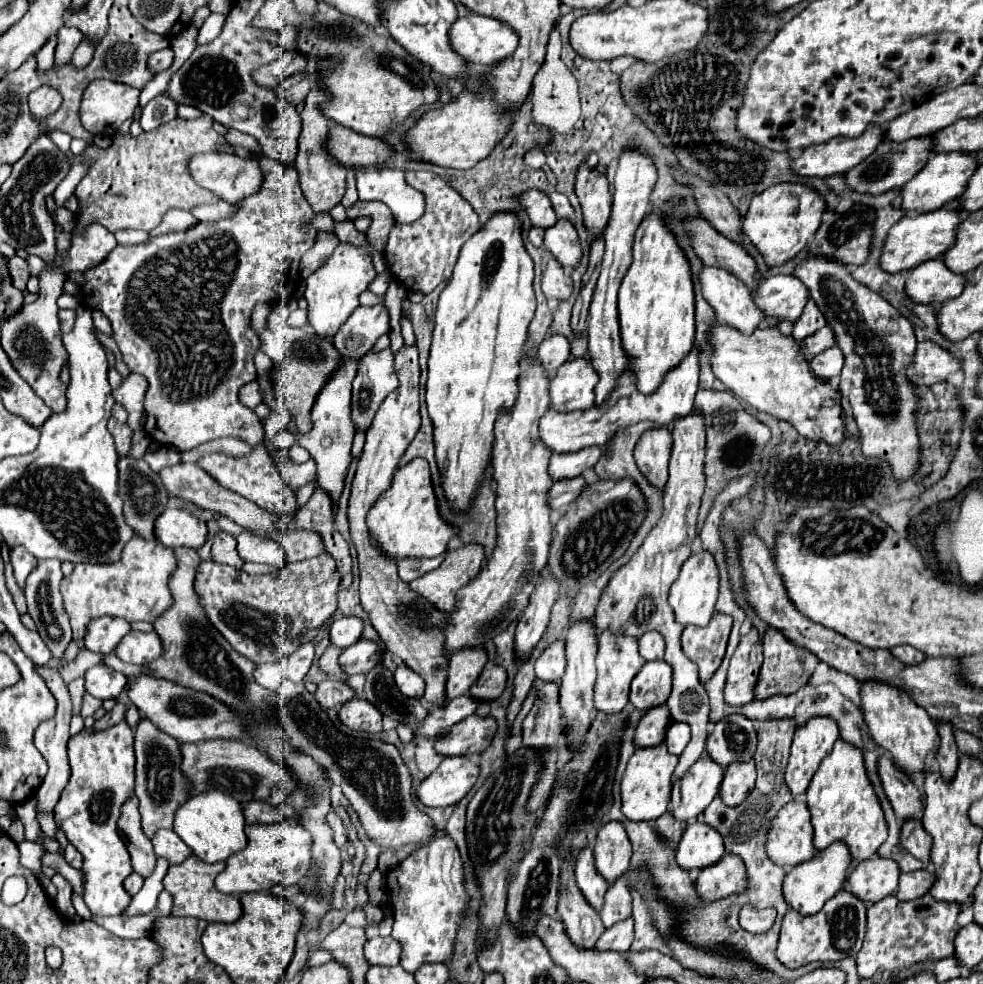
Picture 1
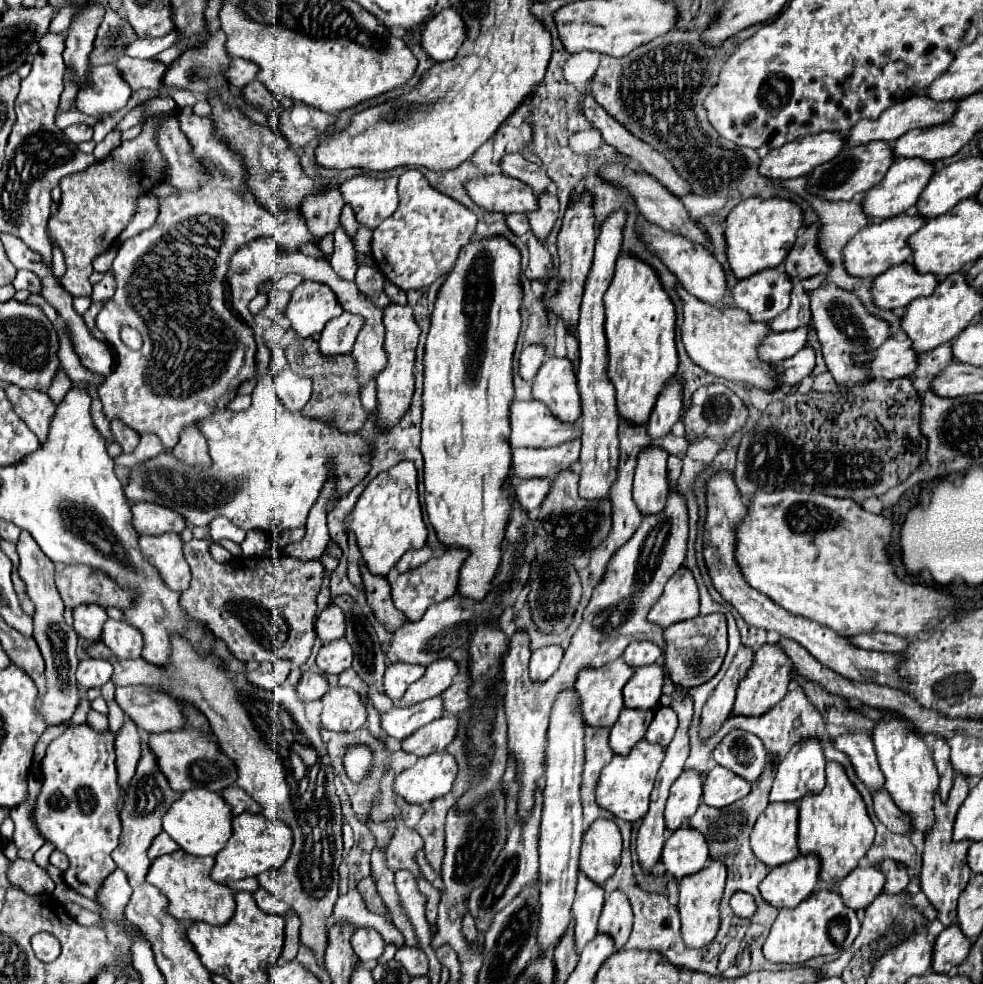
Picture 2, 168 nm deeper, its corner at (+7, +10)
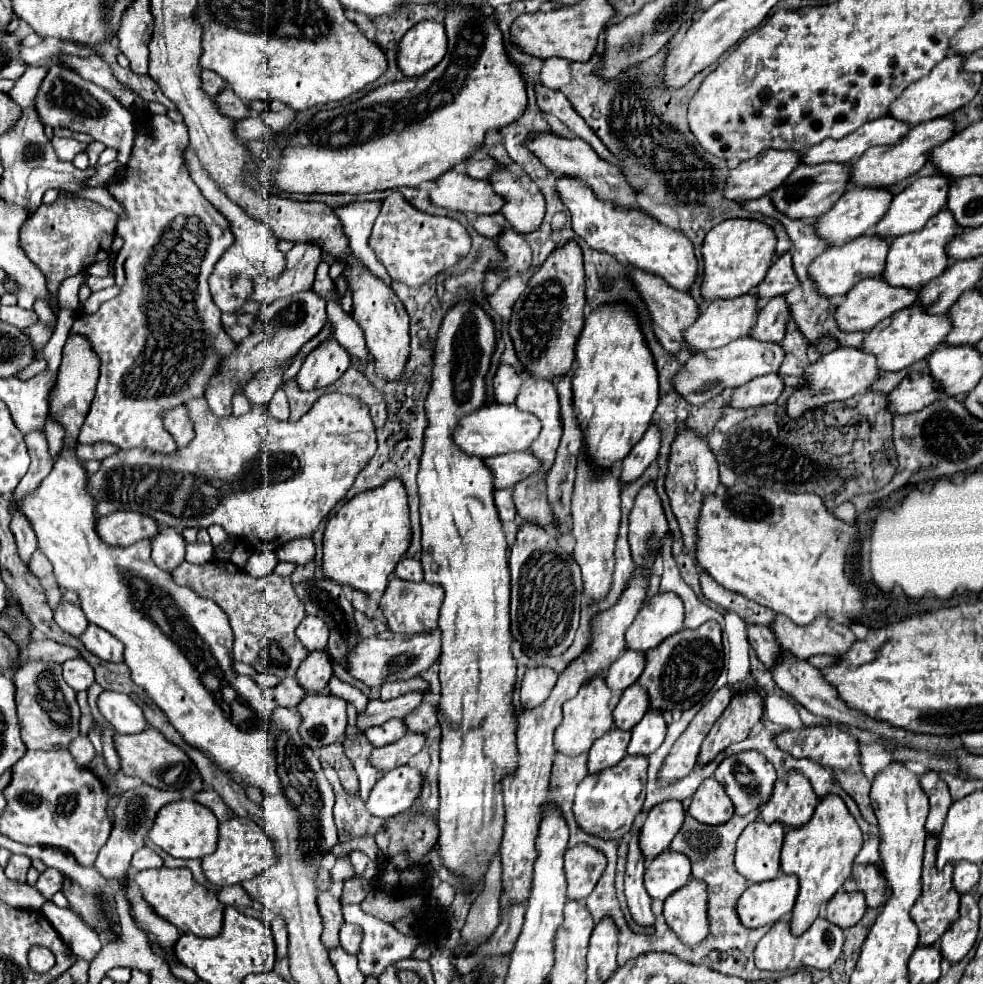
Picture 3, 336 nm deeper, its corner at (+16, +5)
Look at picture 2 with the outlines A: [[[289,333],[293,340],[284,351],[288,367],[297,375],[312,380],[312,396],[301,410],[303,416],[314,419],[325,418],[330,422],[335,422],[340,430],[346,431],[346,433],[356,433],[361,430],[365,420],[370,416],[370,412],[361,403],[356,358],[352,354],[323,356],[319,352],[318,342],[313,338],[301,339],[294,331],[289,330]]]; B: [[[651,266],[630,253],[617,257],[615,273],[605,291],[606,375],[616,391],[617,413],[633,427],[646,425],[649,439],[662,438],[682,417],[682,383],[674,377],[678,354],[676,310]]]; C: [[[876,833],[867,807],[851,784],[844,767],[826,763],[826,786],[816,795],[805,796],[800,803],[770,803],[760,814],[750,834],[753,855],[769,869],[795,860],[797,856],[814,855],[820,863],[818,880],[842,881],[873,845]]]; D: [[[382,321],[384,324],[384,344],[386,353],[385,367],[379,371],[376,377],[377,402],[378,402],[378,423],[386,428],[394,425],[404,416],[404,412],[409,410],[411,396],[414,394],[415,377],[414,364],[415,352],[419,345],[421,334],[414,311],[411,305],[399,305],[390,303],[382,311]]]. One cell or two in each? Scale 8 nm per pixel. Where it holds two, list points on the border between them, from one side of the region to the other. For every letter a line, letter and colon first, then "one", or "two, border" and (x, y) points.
A: one
B: two, border (673, 376), (657, 396), (646, 424)
C: two, border (797, 804), (797, 851), (800, 854)
D: one

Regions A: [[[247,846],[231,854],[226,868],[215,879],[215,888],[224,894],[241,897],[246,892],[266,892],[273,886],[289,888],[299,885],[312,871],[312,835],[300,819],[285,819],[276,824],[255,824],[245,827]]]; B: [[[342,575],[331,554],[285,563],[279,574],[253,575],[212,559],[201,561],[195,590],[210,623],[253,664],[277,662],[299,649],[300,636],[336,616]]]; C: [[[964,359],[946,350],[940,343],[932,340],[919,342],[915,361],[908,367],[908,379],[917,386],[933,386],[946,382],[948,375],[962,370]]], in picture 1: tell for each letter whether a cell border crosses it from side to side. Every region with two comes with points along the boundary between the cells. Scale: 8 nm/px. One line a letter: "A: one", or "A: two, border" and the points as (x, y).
A: one
B: one
C: one

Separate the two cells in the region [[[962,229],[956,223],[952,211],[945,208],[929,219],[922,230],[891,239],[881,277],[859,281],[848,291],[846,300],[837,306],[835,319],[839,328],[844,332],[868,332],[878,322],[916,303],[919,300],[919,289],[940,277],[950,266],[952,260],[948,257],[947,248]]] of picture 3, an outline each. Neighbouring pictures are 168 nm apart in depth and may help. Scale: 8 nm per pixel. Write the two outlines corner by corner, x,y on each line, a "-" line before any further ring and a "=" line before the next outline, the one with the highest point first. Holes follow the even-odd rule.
945,208
941,213
929,219
922,230
894,237
889,244
885,269
881,277
894,287
919,291
923,285
940,277
941,273
948,269
952,262
947,253
948,245
962,229
962,226
956,223
952,211
=
883,277
863,279
848,291
846,300
837,306
835,319
839,328
844,332
868,332
878,322
899,312
900,309
910,307
917,300
919,300
917,290
894,287
889,285

